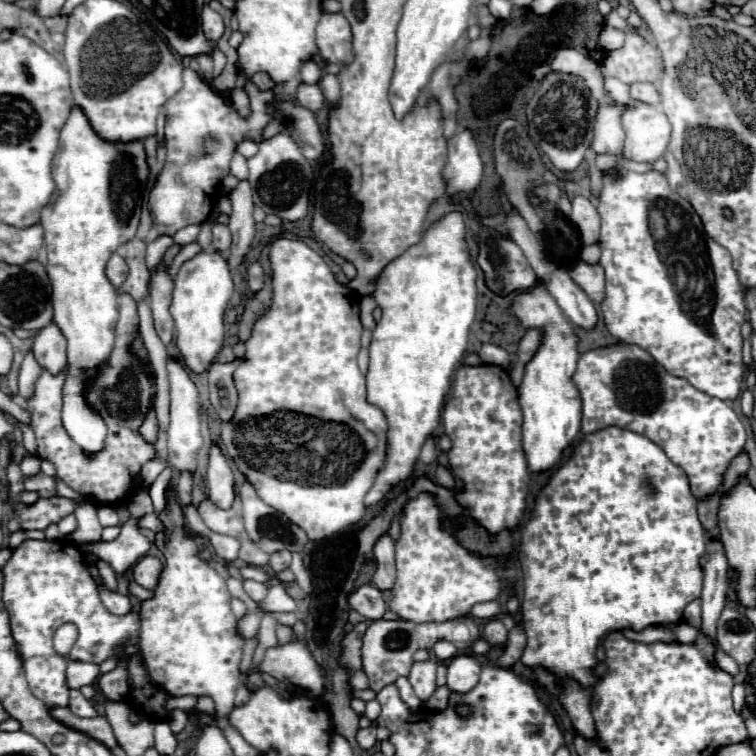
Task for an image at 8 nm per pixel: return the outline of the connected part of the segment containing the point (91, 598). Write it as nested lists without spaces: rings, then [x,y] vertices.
[[[24,541],[14,549],[4,573],[4,605],[10,615],[12,637],[22,657],[30,691],[44,701],[46,707],[68,707],[70,687],[66,683],[66,659],[54,651],[52,635],[64,623],[78,627],[78,639],[70,651],[70,659],[84,663],[102,663],[126,643],[138,643],[140,617],[112,615],[100,601],[98,585],[88,573],[88,565],[80,547],[72,541]]]

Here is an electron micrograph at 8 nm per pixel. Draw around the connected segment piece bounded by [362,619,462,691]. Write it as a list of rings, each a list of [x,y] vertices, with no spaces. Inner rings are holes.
[[[378,619],[372,621],[368,631],[364,633],[364,647],[362,647],[362,669],[370,679],[370,689],[380,691],[382,687],[394,683],[398,677],[408,677],[410,667],[414,665],[412,655],[418,649],[432,649],[436,641],[452,641],[452,629],[462,619],[454,621],[430,621],[430,623],[414,623],[414,621],[386,621]]]

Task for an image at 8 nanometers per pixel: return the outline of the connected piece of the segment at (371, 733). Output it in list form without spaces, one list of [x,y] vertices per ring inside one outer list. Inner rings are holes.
[[[376,725],[358,731],[358,745],[360,745],[364,751],[368,751],[368,749],[372,749],[372,747],[376,745]]]

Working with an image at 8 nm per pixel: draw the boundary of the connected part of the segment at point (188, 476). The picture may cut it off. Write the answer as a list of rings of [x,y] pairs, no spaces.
[[[184,471],[174,487],[174,497],[178,499],[180,505],[188,505],[190,503],[190,493],[192,493],[192,473]]]

